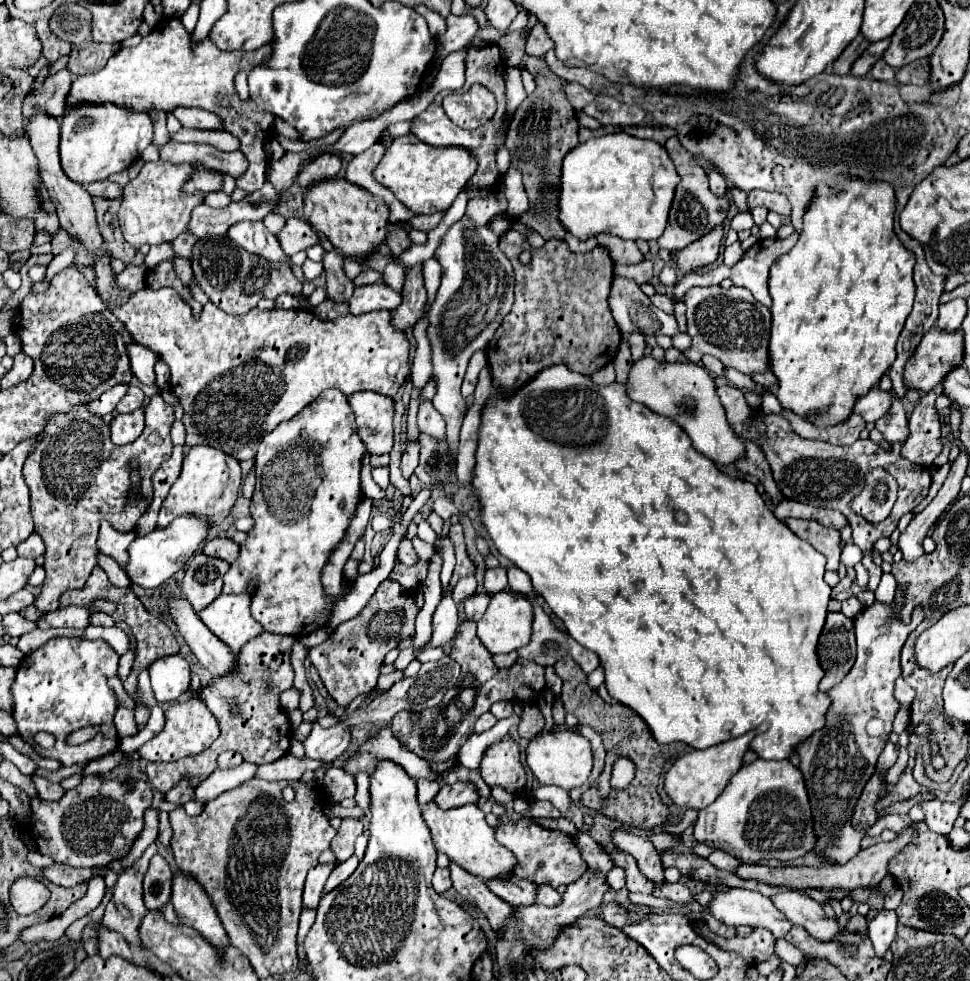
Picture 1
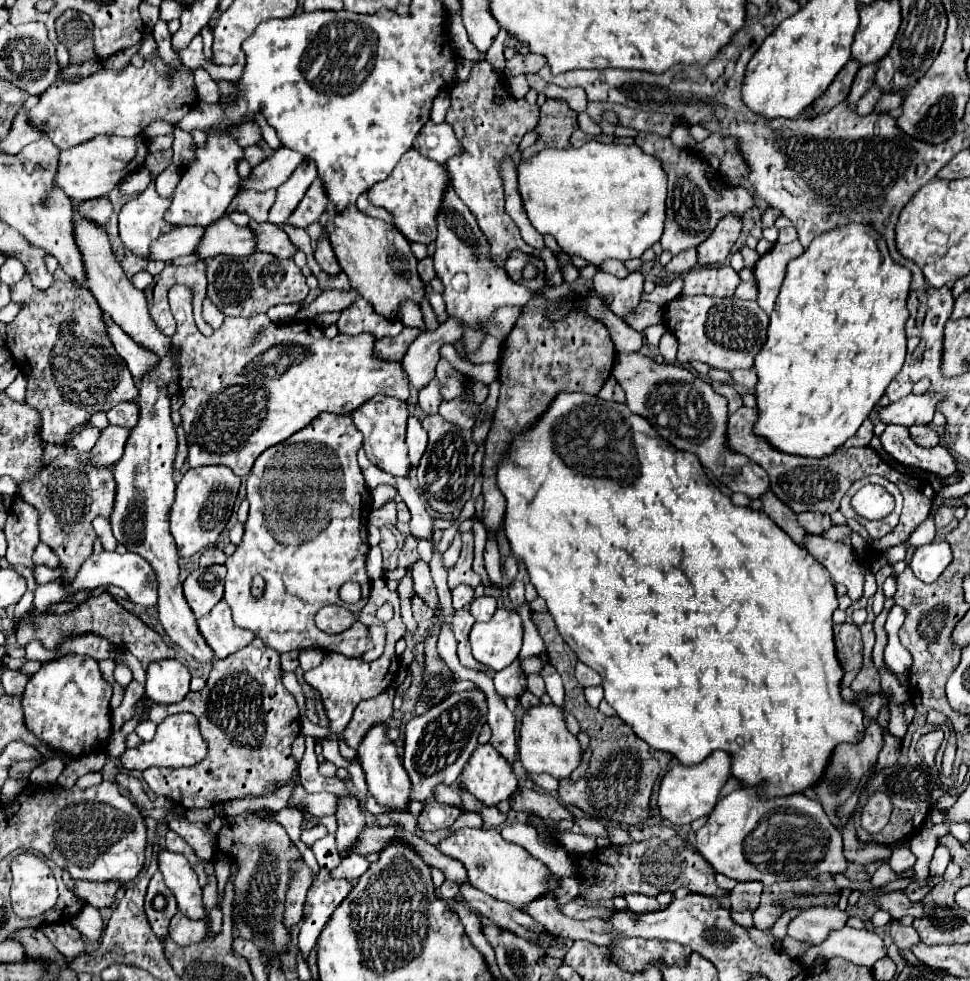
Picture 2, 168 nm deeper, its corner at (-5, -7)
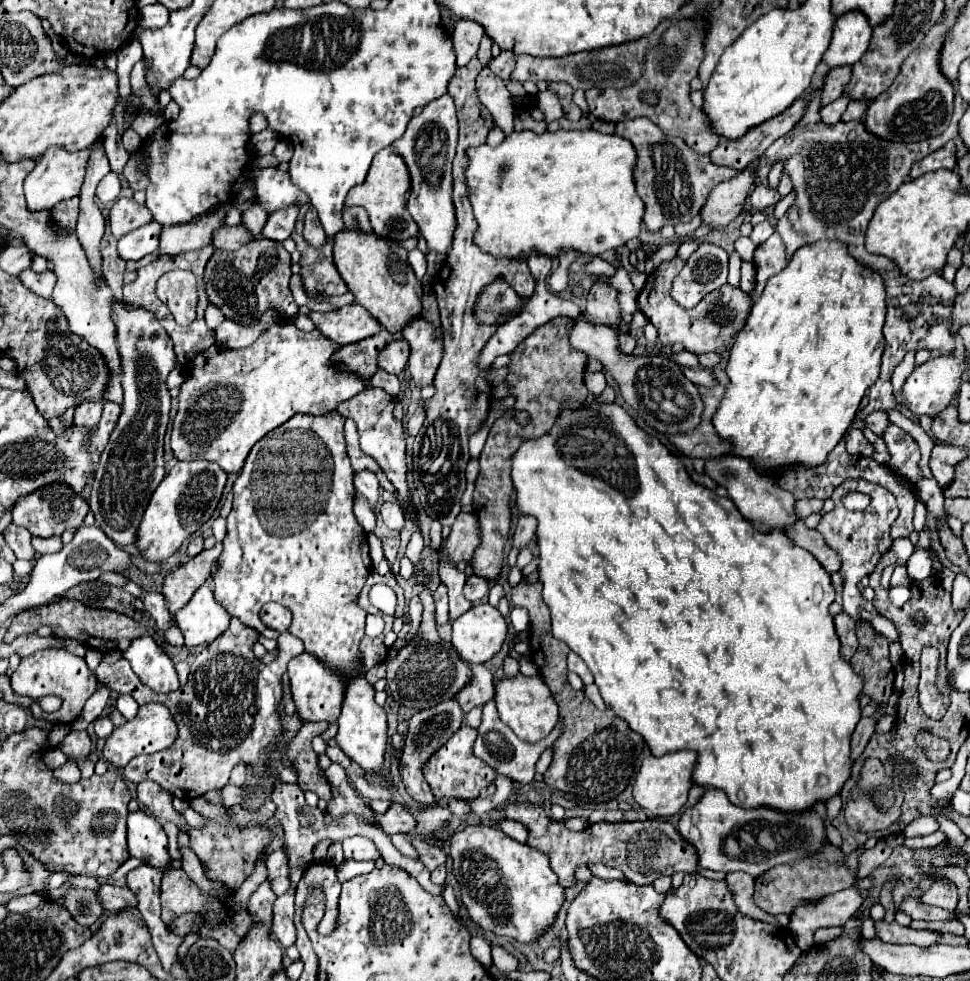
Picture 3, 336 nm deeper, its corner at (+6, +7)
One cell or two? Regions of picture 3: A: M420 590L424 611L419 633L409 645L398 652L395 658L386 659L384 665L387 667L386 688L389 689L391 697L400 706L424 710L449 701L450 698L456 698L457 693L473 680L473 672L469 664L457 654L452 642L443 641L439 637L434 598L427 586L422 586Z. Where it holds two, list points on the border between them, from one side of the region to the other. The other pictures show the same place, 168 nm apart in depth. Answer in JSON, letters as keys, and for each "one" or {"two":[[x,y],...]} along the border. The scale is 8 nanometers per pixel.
{"A":"one"}

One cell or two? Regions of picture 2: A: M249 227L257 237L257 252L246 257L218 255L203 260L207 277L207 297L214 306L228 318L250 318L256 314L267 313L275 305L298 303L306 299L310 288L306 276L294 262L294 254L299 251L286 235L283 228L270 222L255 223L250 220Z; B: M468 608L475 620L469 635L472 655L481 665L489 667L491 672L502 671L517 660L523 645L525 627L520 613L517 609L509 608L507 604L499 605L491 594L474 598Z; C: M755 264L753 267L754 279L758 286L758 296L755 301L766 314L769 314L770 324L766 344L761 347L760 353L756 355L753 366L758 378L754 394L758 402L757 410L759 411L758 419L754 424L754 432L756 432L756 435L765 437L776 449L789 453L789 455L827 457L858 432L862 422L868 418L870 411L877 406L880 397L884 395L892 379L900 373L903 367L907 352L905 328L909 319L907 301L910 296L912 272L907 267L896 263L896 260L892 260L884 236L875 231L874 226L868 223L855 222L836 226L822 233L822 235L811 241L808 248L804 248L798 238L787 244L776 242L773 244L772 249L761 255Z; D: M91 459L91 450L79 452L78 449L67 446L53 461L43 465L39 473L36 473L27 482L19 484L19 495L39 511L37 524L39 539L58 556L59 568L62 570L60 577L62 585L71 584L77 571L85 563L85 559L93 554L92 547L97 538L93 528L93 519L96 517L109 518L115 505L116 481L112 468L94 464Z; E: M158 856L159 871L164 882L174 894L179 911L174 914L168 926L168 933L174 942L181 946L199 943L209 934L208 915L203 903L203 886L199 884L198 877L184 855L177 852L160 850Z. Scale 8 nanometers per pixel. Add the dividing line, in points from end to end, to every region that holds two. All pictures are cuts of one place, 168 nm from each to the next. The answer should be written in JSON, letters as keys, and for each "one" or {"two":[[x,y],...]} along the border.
{"A":{"two":[[257,252],[268,252],[282,259],[291,258]]},"B":{"two":[[500,605],[488,620],[475,622]]},"C":{"two":[[805,248],[785,266],[784,278],[770,314]]},"D":"one","E":{"two":[[179,909],[189,918],[205,919],[207,921]]}}

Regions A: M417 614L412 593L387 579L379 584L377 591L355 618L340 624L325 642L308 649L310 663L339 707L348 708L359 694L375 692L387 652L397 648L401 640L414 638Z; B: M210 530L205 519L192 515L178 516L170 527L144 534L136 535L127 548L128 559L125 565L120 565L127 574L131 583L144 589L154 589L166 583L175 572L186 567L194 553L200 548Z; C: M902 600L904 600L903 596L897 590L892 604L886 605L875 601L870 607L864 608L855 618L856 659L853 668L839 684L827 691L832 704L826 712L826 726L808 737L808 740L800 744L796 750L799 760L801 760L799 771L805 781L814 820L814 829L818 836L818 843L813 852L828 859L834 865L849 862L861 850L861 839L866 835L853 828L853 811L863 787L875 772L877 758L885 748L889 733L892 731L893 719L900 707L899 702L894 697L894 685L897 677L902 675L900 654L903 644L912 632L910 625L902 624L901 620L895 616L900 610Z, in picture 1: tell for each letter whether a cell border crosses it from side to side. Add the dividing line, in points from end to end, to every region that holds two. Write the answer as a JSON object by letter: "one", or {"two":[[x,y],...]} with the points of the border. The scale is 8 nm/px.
{"A":"one","B":"one","C":"one"}

